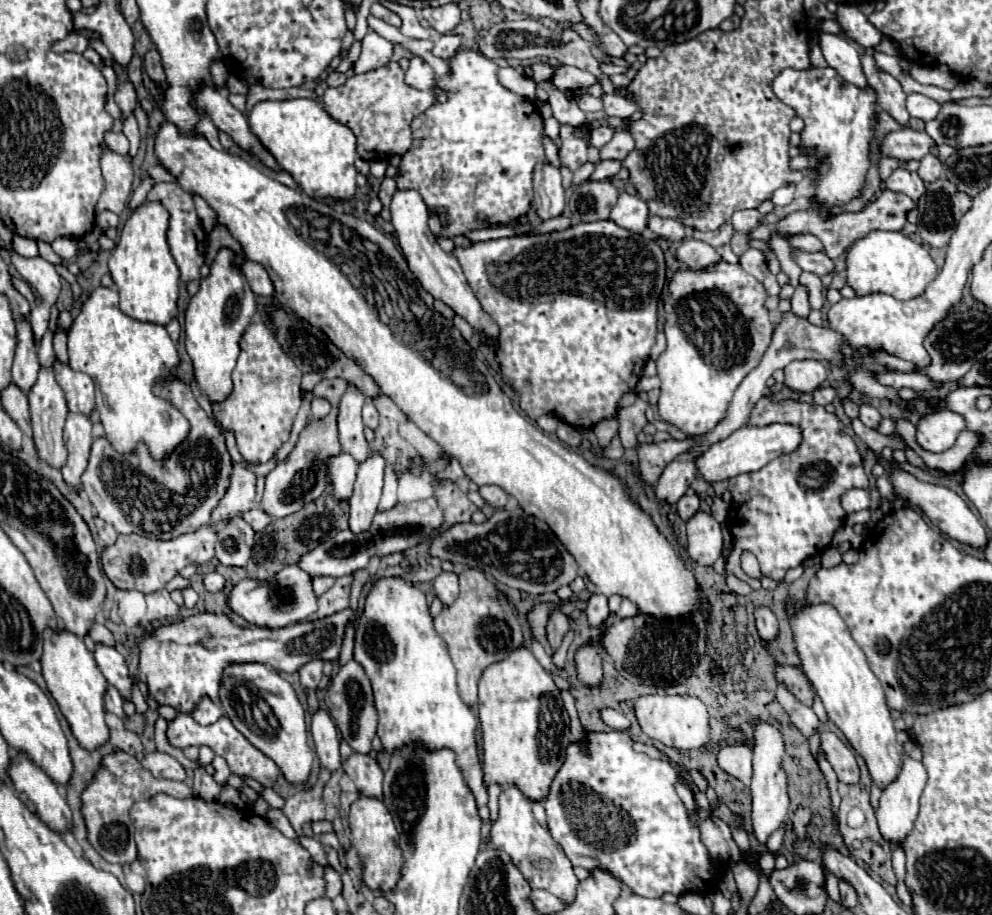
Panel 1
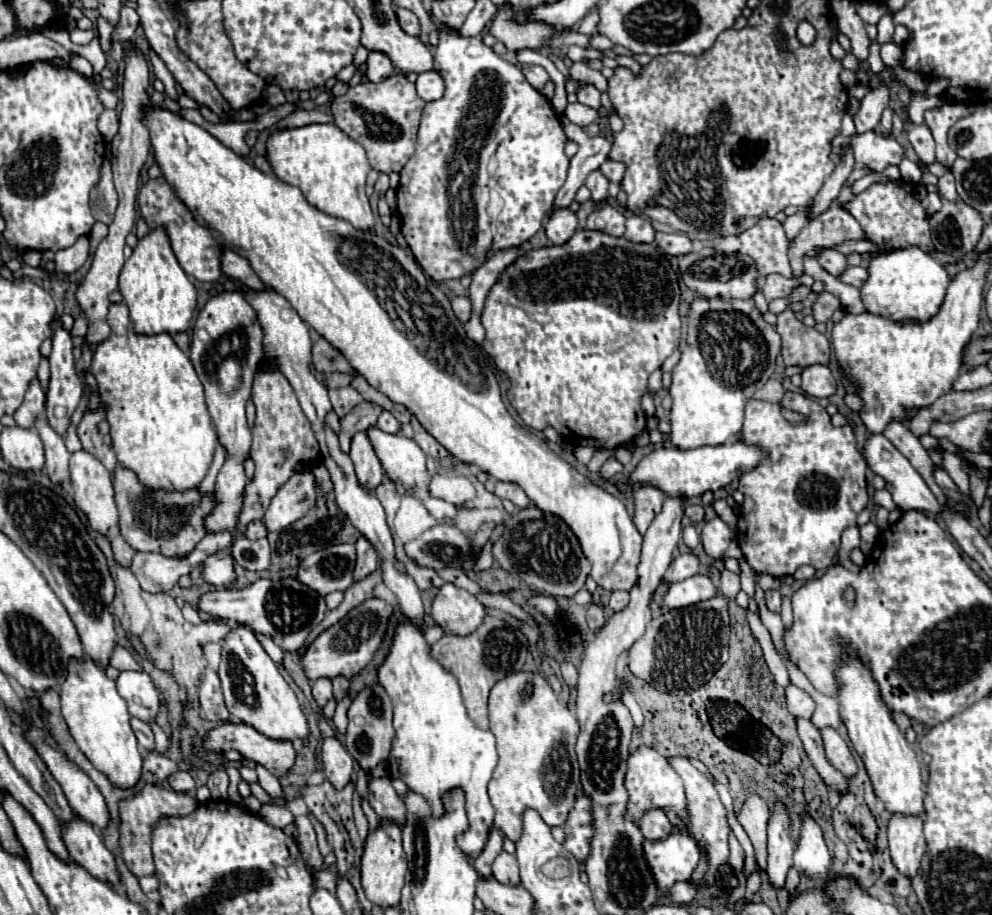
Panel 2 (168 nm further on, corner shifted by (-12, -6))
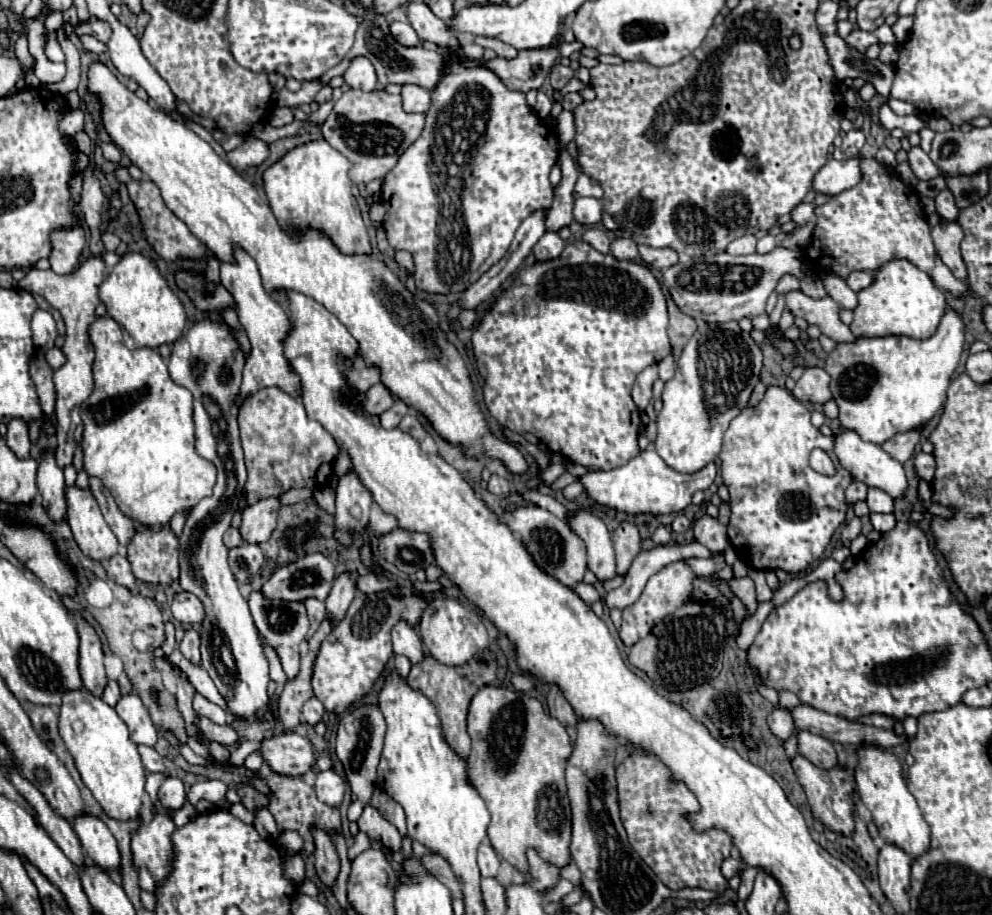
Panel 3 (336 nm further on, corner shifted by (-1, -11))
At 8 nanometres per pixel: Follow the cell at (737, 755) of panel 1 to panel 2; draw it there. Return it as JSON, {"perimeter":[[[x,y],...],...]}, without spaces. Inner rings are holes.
{"perimeter":[[[752,795],[744,801],[742,811],[738,811],[738,823],[748,833],[754,851],[758,867],[766,867],[766,821],[768,821],[768,803],[760,795]]]}

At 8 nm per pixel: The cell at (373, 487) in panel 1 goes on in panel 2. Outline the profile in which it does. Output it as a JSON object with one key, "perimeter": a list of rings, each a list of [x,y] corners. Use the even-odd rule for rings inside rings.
{"perimeter":[[[362,535],[356,541],[356,553],[358,553],[358,561],[356,561],[356,581],[358,581],[362,577],[370,575],[378,567],[378,551],[376,551],[376,545]]]}

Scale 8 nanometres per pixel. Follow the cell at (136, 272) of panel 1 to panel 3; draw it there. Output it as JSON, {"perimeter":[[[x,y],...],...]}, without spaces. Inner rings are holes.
{"perimeter":[[[125,254],[119,260],[119,264],[101,284],[99,298],[105,304],[107,314],[129,332],[137,346],[157,348],[161,344],[173,344],[183,334],[185,310],[181,300],[159,274],[157,266],[141,254]]]}

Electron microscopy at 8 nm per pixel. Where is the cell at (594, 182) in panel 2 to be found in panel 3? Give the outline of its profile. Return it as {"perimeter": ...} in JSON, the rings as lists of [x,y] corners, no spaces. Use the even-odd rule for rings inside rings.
{"perimeter":[[[581,198],[581,200],[575,200],[573,220],[579,222],[579,224],[583,224],[583,226],[601,224],[601,220],[603,220],[601,202],[595,200],[595,198]]]}

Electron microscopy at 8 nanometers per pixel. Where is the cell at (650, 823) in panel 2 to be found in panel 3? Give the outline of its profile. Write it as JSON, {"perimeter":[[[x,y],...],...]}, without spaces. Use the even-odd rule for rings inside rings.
{"perimeter":[[[631,752],[631,756],[617,766],[617,800],[621,810],[621,822],[629,836],[629,844],[669,890],[703,888],[703,890],[723,892],[727,888],[727,880],[723,878],[719,868],[721,862],[731,854],[731,840],[721,830],[707,830],[703,834],[693,832],[685,814],[687,810],[699,808],[697,798],[685,788],[685,784],[671,782],[671,772],[665,768],[665,764],[661,764],[655,756]]]}

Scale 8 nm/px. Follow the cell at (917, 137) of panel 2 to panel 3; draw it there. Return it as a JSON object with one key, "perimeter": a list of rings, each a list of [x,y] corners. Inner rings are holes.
{"perimeter":[[[919,146],[911,148],[911,152],[909,152],[909,164],[911,164],[911,170],[915,172],[915,176],[919,180],[933,180],[933,178],[941,176],[939,168],[931,162],[931,158]]]}

